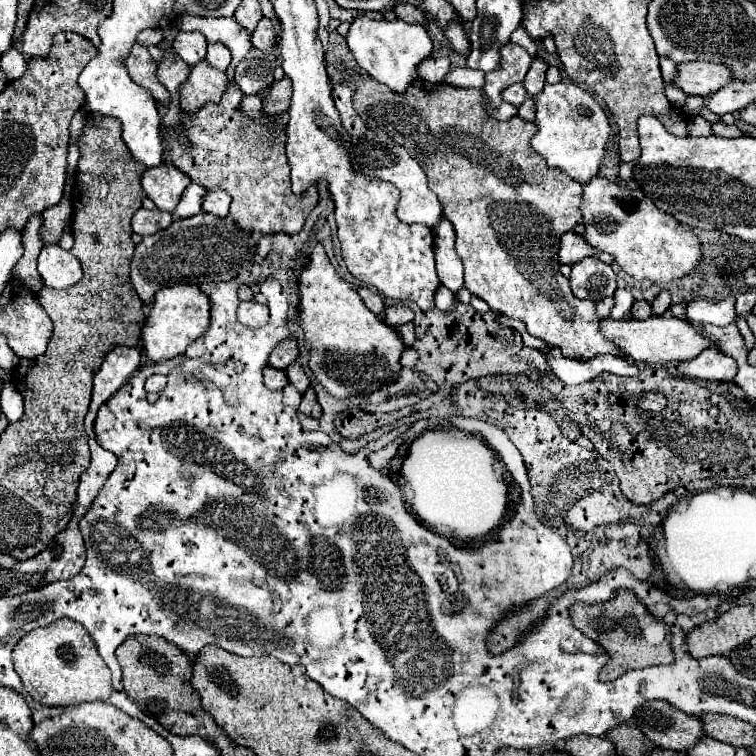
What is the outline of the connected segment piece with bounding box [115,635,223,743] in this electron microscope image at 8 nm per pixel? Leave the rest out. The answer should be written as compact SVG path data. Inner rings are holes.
M135 635L127 637L127 641L119 645L115 655L123 669L125 693L139 705L139 709L143 709L145 715L153 717L175 735L201 735L205 739L211 737L213 743L217 741L223 731L201 707L199 693L189 685L193 661L177 645L171 645L161 637Z

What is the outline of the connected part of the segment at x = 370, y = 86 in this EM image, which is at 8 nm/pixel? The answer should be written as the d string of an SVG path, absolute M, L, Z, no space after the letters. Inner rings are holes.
M353 69L347 71L349 73L349 79L355 87L355 93L353 93L353 103L355 103L355 111L359 113L359 117L365 121L367 129L383 129L395 143L403 145L411 157L415 157L421 167L425 169L427 177L429 177L429 189L435 191L435 195L439 197L439 201L443 203L443 213L445 217L453 223L455 227L455 233L457 233L457 241L455 241L455 251L457 255L463 259L463 265L465 265L465 287L481 297L493 311L501 313L501 315L507 315L507 317L515 317L519 321L525 323L527 327L527 333L531 333L533 337L539 337L541 341L545 341L549 347L559 347L563 357L569 357L569 359L591 359L599 353L613 353L613 355L623 355L619 351L619 347L615 347L609 339L605 339L599 331L599 317L595 313L595 303L593 301L581 301L581 299L575 299L575 295L571 293L571 287L569 287L569 279L559 271L561 263L559 263L559 237L567 231L573 231L573 227L581 221L581 213L579 213L579 203L583 201L583 193L581 193L581 185L573 179L569 179L569 176L562 173L559 169L549 167L544 159L541 159L541 155L531 149L529 141L531 137L535 135L535 125L529 123L529 121L523 121L521 117L511 117L507 121L495 121L487 109L483 109L483 91L481 89L459 89L459 87L451 87L447 83L427 83L427 81L413 81L405 93L393 93L391 89L387 89L387 85L371 79L371 77L363 77L359 73L355 73Z

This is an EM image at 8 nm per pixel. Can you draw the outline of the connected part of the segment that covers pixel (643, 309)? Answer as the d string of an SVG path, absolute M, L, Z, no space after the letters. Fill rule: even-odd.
M635 301L633 307L631 307L631 315L635 319L649 319L653 313L651 313L651 305L647 301Z

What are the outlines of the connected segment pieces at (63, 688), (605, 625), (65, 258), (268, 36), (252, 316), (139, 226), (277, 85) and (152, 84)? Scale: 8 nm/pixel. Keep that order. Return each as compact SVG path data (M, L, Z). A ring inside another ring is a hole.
M63 617L47 627L33 629L13 649L15 671L19 673L25 691L49 707L67 707L85 701L107 701L111 695L111 671L99 657L89 633L77 621Z
M619 589L615 597L611 597L609 601L603 601L603 603L575 603L569 609L569 613L571 613L573 625L579 631L583 631L589 639L597 641L609 655L605 667L599 673L601 681L615 681L625 671L643 669L643 667L651 667L651 665L661 665L661 663L671 663L673 661L673 651L671 651L671 645L669 645L669 637L671 637L669 629L667 629L667 637L665 637L663 643L651 645L645 639L643 631L655 621L655 617L627 589Z
M45 245L39 253L39 275L51 289L67 289L75 285L83 271L79 259L59 245Z
M261 17L261 21L255 25L253 33L251 33L251 43L257 47L257 49L263 49L263 51L271 51L275 53L275 31L273 31L273 25L271 25L271 19L267 17Z
M249 301L249 303L241 303L237 309L237 319L251 329L263 327L269 321L269 309L267 305L259 305L257 301Z
M141 207L139 211L135 211L133 215L133 221L131 221L131 227L137 235L145 237L145 235L153 235L161 229L167 229L169 225L173 223L173 215L171 213L161 213L157 209L145 209Z
M287 75L281 81L275 81L271 87L269 97L263 101L263 107L269 115L287 111L291 105L291 81L287 81Z
M135 45L133 51L129 53L129 57L125 59L125 65L127 65L131 79L135 83L139 83L141 87L149 89L153 93L153 97L157 99L157 103L161 103L161 105L171 103L171 93L167 93L167 87L163 83L159 83L157 63L153 65L153 59L151 59L147 47Z

